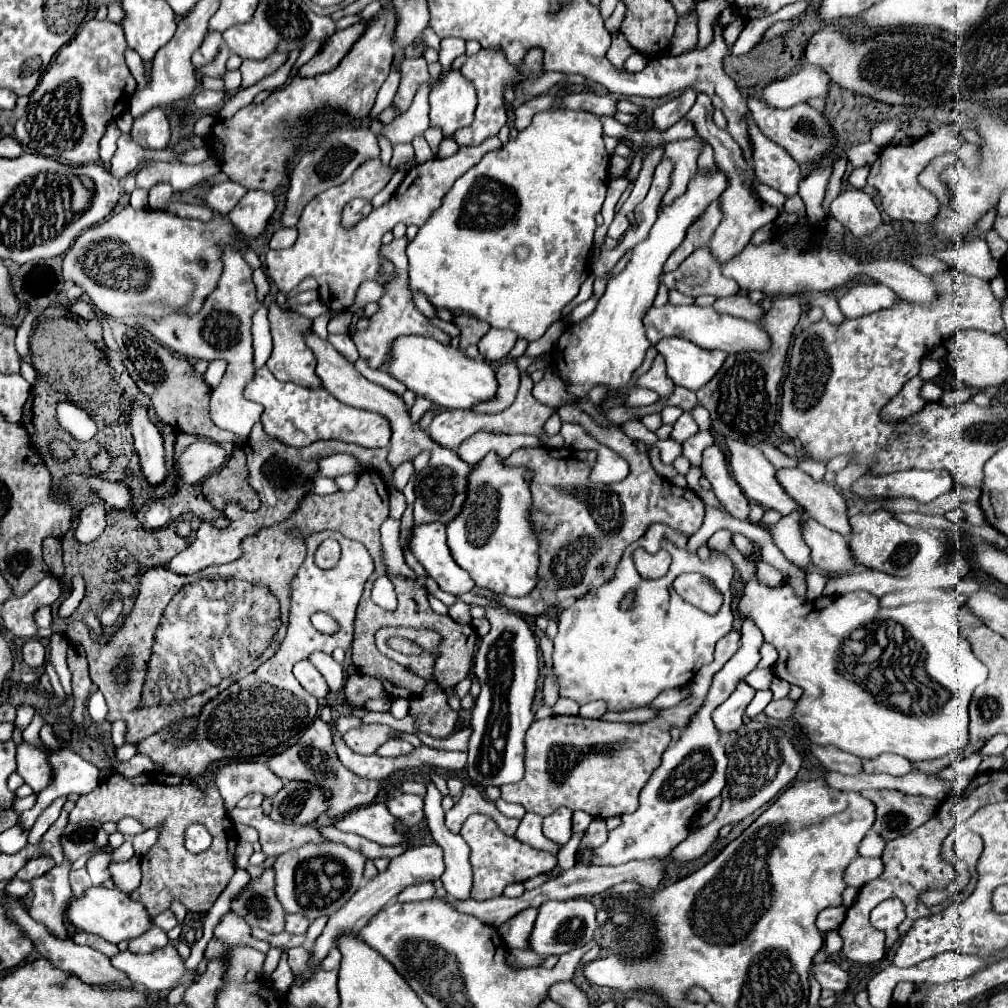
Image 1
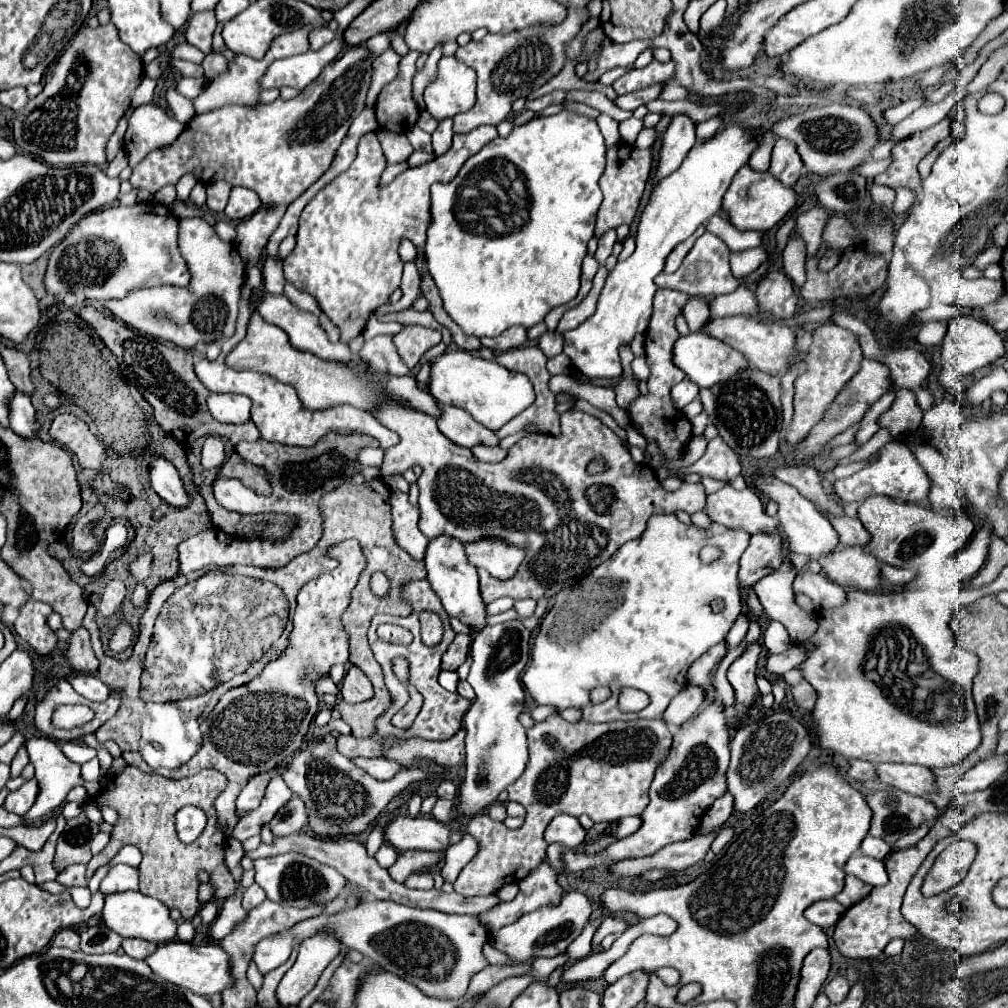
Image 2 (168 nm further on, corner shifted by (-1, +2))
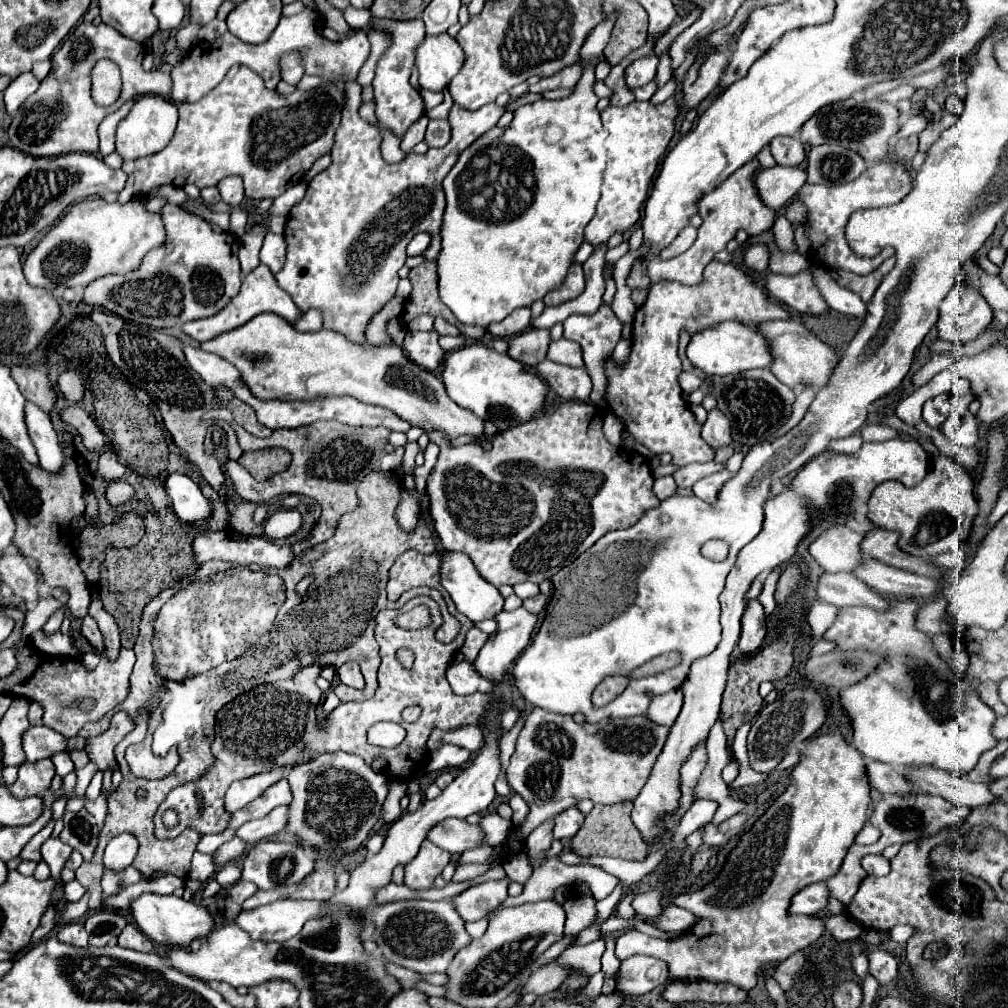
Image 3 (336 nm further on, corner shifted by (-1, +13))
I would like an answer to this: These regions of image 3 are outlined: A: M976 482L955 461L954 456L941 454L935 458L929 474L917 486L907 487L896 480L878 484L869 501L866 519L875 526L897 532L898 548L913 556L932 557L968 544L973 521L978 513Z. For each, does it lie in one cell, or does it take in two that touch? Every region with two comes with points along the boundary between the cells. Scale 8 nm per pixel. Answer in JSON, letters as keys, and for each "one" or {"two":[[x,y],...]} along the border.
{"A":"one"}

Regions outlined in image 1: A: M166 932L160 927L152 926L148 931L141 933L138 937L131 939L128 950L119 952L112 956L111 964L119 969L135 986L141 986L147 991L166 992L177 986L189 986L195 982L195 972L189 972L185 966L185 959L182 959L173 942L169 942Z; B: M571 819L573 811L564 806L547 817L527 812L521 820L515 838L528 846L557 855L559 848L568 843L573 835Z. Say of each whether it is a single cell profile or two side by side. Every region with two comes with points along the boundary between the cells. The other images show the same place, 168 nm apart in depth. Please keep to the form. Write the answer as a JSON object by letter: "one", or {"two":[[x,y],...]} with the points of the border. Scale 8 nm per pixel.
{"A":{"two":[[169,944],[145,953],[128,950]]},"B":{"two":[[544,817],[542,819],[542,832],[560,846]]}}

